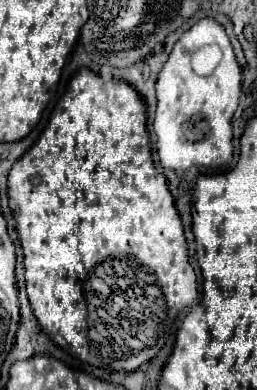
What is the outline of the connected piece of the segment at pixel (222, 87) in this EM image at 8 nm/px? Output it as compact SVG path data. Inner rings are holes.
M210 18L200 20L194 24L188 32L182 34L180 42L174 46L168 62L164 64L160 78L156 82L156 96L158 96L158 106L156 106L156 120L154 120L154 132L158 136L158 156L164 168L168 170L188 170L190 166L226 166L232 162L234 156L234 146L232 146L232 116L238 108L240 100L240 66L236 62L234 50L230 46L230 40L220 24L216 24ZM208 44L218 44L222 50L222 60L216 66L216 70L210 76L198 76L198 74L186 74L186 66L190 64L192 52L208 46Z

